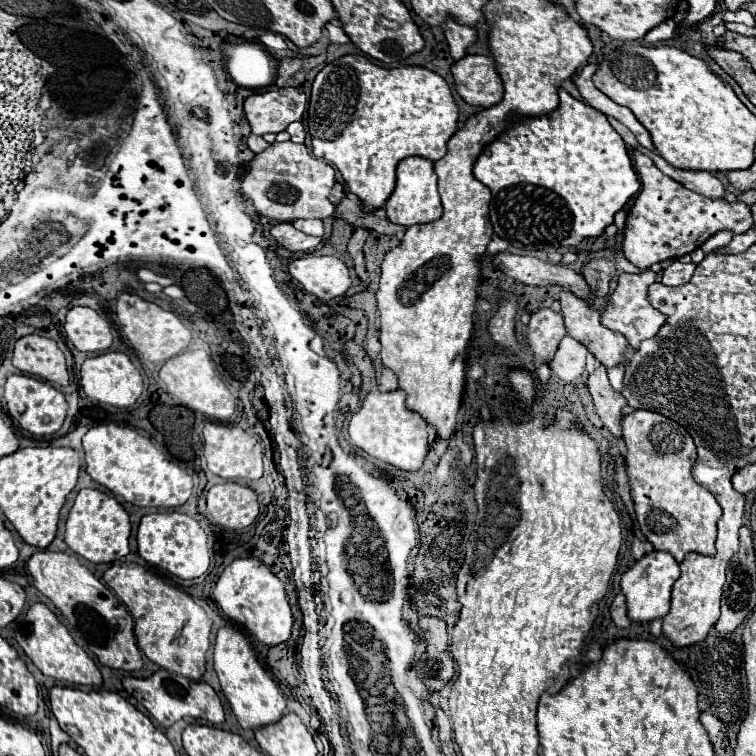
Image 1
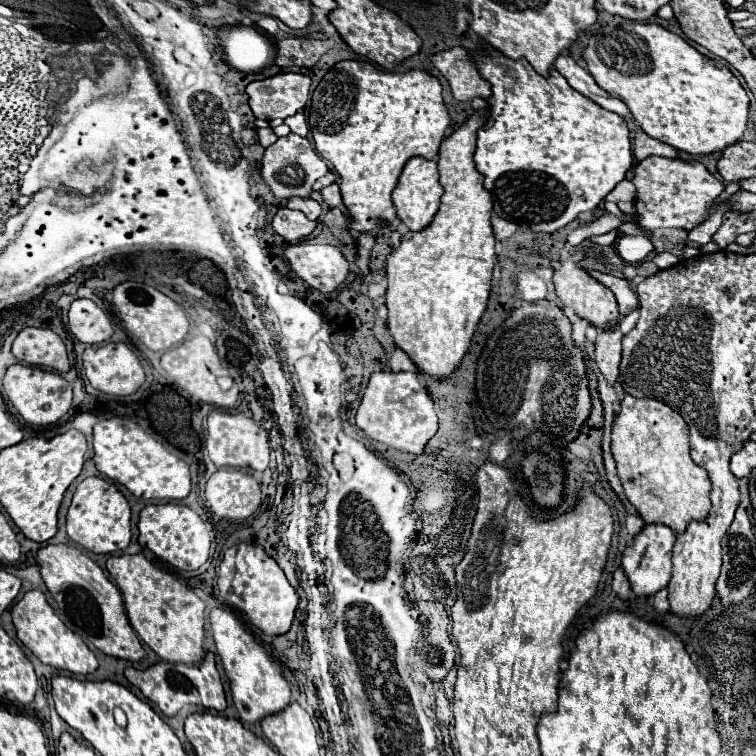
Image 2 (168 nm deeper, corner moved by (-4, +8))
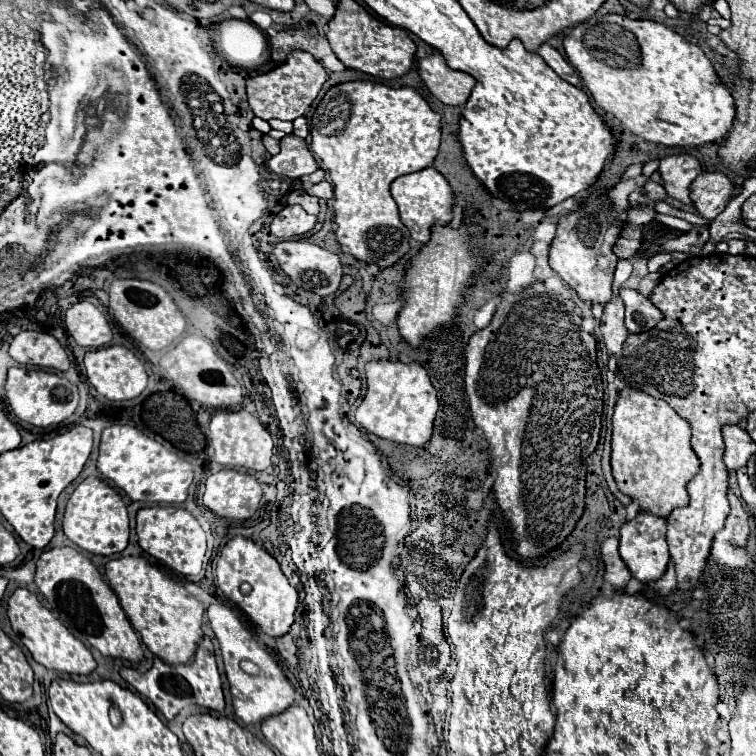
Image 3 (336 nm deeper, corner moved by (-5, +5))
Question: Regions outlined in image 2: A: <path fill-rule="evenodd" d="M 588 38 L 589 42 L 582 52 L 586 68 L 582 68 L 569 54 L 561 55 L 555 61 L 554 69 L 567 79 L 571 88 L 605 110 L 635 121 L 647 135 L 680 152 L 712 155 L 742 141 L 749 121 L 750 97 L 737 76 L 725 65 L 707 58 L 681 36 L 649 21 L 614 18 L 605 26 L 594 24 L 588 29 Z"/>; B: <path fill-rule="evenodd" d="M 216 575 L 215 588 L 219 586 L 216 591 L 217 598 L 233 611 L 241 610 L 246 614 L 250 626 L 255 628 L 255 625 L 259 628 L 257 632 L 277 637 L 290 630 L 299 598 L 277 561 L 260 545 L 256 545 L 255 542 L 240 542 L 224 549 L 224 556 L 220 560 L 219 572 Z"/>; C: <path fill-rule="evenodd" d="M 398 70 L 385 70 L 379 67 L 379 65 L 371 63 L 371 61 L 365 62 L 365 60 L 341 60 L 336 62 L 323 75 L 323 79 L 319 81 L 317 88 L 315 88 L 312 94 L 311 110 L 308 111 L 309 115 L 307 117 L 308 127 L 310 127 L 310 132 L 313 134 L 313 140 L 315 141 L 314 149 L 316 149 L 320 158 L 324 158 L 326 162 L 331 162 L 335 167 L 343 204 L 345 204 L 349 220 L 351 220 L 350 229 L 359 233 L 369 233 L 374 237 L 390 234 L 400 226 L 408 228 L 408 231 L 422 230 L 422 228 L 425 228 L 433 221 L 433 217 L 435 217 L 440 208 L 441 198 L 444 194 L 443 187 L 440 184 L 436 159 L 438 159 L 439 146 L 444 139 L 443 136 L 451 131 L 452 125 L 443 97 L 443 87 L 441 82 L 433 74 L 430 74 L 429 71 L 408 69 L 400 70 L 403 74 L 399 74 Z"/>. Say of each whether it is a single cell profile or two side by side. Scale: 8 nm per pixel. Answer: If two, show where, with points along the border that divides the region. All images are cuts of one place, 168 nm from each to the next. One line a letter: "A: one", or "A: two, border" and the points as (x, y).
A: two, border (586, 68), (587, 72), (603, 89), (618, 97), (627, 106), (634, 120)
B: one
C: two, border (435, 160), (414, 155), (401, 169), (391, 193), (391, 201), (395, 215), (402, 225)

